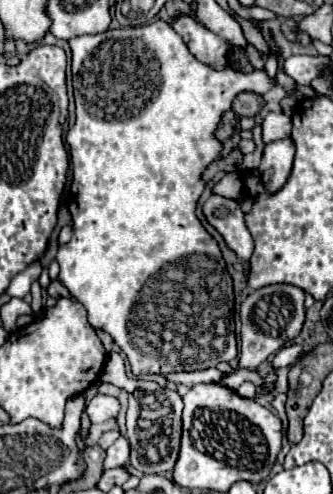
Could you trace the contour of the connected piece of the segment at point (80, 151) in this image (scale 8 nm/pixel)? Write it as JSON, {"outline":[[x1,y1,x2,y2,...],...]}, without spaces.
{"outline":[[155,20,147,26,137,26,137,28,107,30,95,36,75,36,69,40,69,48,73,54,73,88,75,88,75,104,77,104,75,126,69,128,65,136,69,146,71,166,73,166,73,182,71,182,71,194,69,194,73,236,67,244,59,246,57,250,57,262,61,266,59,280,71,292,71,296,85,306,89,314,89,324,95,330,107,332,115,340,115,344,127,354,127,360,135,376,205,370,205,368,215,368,219,362,235,360,239,352,237,352,237,336,235,336,235,320,233,320,233,314,235,314,233,278,227,272,227,264,223,260,217,240,205,230,205,226,197,218,197,200,205,190,205,180,203,180,205,168,217,162,223,152,223,142,215,138,215,132,223,124,223,114,231,110,231,104,237,94,241,92,265,94,273,86,273,82,267,78,265,70,253,70,251,74,243,74,233,68,225,68,225,70,209,68,207,64,199,62,189,52,183,38,167,22,161,22,161,20]]}

